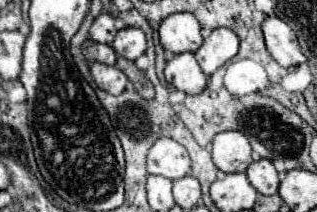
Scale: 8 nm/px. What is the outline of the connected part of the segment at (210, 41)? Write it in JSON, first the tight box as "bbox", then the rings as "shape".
{"bbox":[194,29,240,75],"shape":[[[214,29],[202,43],[202,47],[194,53],[206,75],[212,75],[218,67],[230,61],[238,53],[240,39],[232,29]]]}

